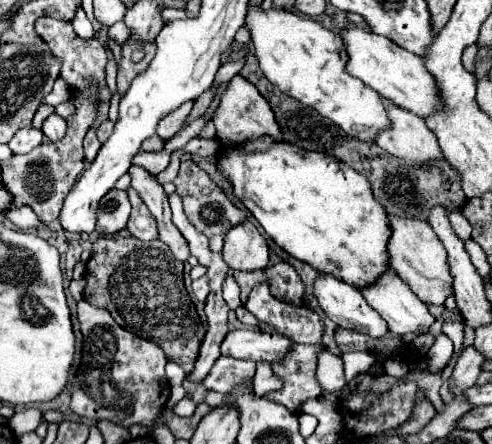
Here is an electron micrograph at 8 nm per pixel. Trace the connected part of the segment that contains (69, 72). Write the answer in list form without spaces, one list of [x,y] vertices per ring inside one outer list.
[[[41,16],[35,20],[35,32],[49,44],[51,52],[61,60],[61,78],[67,82],[69,88],[75,90],[75,94],[83,94],[89,84],[95,84],[97,86],[97,104],[111,100],[111,90],[107,88],[107,82],[105,82],[107,56],[105,56],[105,50],[99,42],[79,38],[75,34],[71,22],[55,20],[49,16]]]

